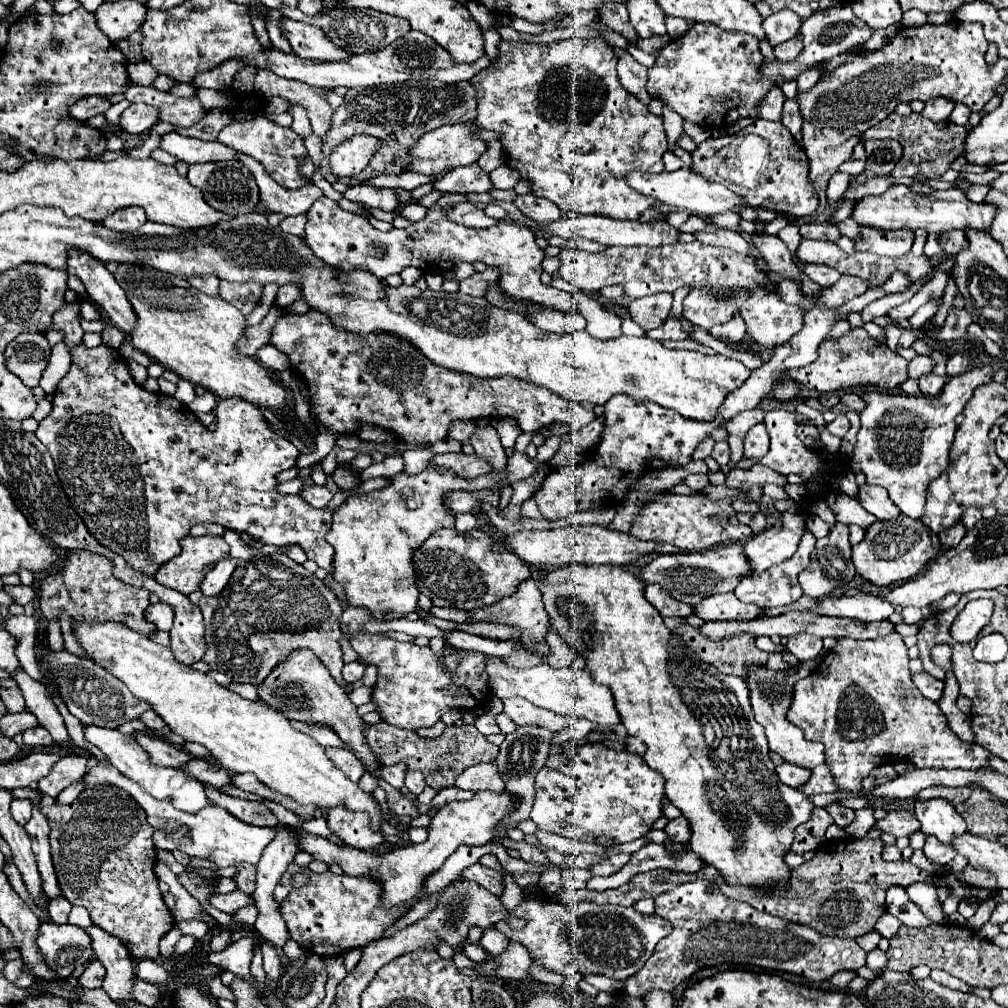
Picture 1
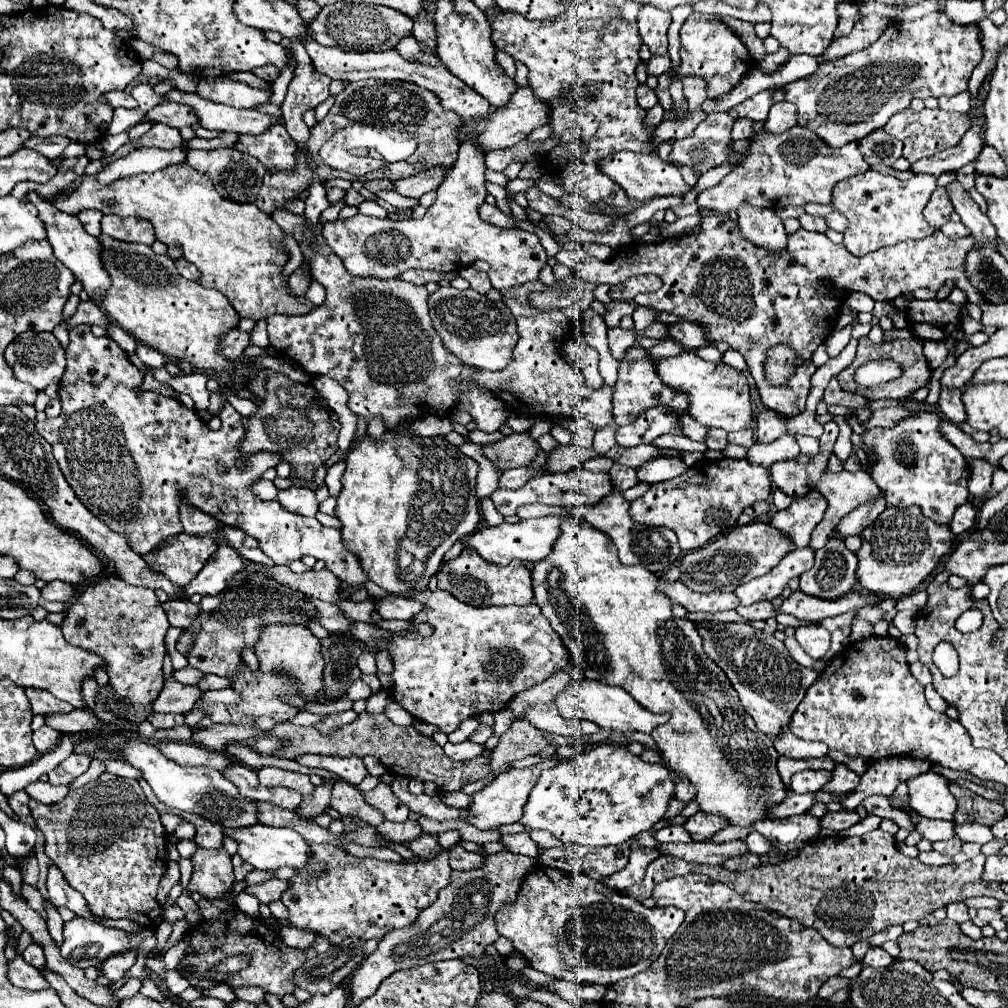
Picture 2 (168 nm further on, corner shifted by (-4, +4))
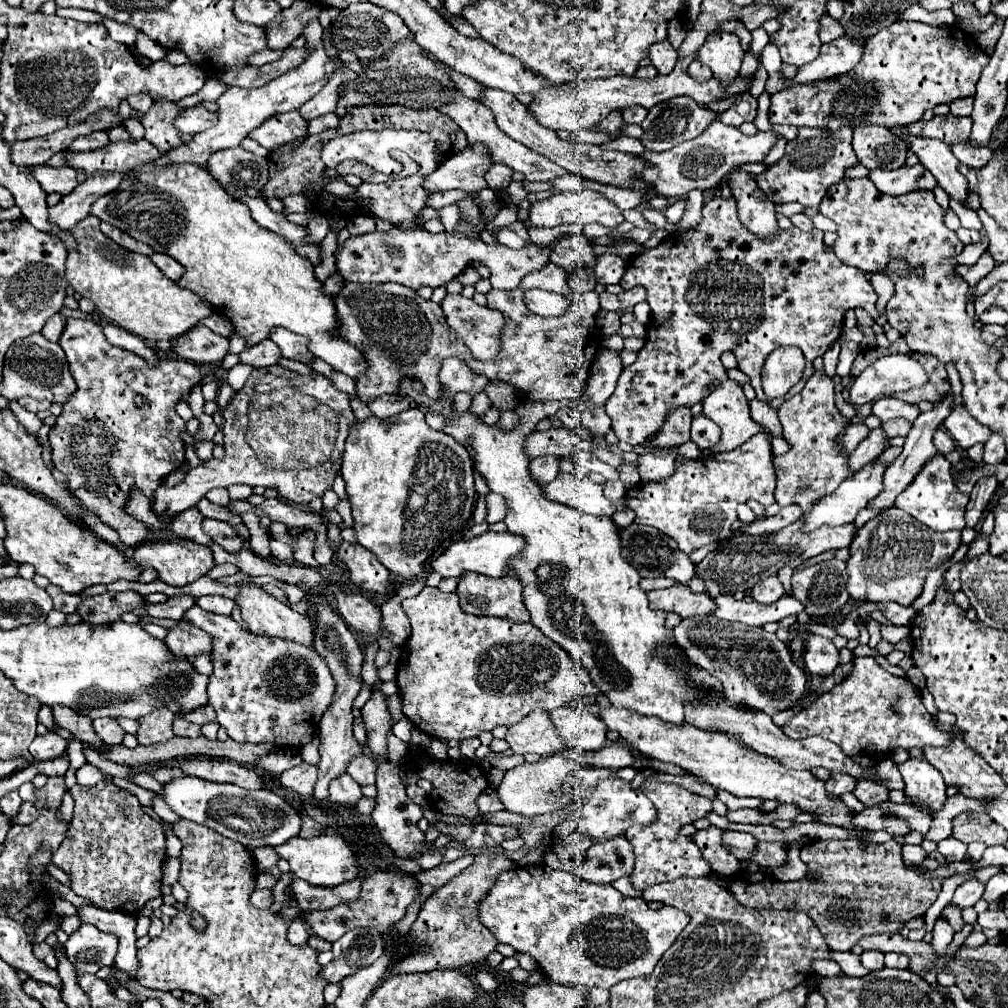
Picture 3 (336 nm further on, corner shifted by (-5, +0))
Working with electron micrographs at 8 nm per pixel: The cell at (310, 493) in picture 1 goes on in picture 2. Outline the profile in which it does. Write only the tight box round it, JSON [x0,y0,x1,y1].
[277,486,319,516]

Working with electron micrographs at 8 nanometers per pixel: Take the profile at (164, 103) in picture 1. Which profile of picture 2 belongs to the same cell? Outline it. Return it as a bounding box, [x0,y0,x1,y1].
[167,90,281,134]

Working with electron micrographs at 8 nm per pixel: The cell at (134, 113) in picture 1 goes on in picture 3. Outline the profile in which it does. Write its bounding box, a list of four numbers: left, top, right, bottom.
[174,106,218,134]

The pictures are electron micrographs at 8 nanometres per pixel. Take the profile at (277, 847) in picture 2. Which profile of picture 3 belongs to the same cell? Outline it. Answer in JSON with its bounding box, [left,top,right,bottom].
[276,834,362,886]

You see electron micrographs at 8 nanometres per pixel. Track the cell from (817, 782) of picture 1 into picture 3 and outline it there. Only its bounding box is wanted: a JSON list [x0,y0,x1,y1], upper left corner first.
[852,780,888,806]

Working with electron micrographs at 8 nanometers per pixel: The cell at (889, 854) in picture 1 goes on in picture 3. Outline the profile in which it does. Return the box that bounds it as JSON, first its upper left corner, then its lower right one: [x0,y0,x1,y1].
[902,844,926,864]

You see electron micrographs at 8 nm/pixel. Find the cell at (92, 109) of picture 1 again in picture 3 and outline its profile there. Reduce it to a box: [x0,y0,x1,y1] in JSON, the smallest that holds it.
[128,94,152,114]

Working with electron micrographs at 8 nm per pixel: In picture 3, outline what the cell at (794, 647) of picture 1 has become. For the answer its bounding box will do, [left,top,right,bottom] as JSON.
[804,634,838,674]

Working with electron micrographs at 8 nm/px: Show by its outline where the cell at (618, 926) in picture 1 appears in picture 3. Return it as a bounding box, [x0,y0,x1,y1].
[480,864,688,990]

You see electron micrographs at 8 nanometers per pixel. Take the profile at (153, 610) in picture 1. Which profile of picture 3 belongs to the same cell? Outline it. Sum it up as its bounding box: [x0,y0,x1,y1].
[182,606,334,746]

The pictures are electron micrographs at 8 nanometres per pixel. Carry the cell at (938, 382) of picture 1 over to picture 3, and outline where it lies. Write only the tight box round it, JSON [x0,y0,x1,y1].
[944,404,992,450]

